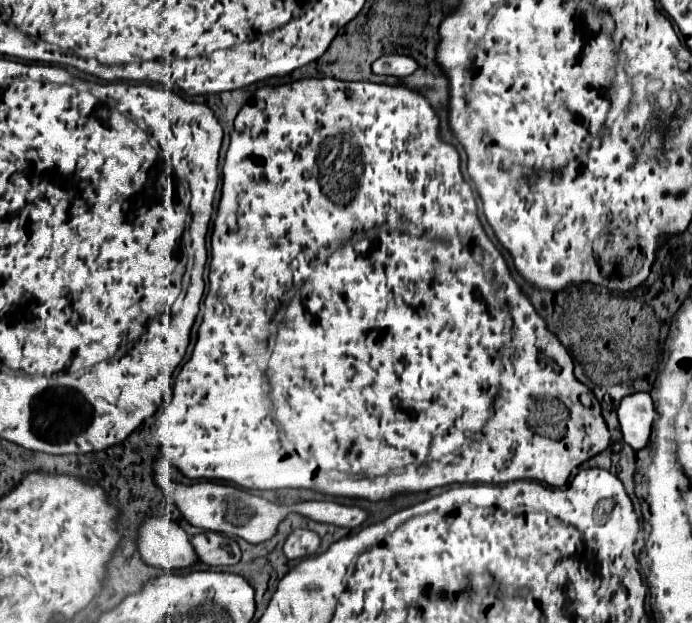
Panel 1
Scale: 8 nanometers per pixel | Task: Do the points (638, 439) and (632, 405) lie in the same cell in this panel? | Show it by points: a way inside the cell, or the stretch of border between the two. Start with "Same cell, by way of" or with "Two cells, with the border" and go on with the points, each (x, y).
Same cell, by way of (636, 421)

